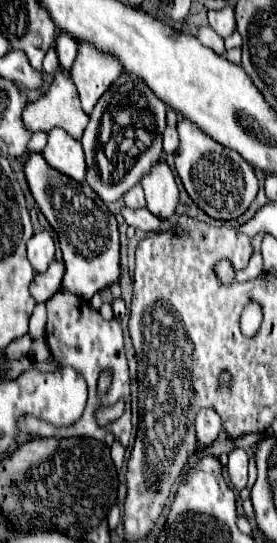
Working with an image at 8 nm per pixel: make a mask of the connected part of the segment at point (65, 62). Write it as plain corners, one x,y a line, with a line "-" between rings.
58,36
56,40
56,50
58,50
58,56
60,56
60,66
64,70
70,70
76,62
76,56
78,56
78,42
70,36

